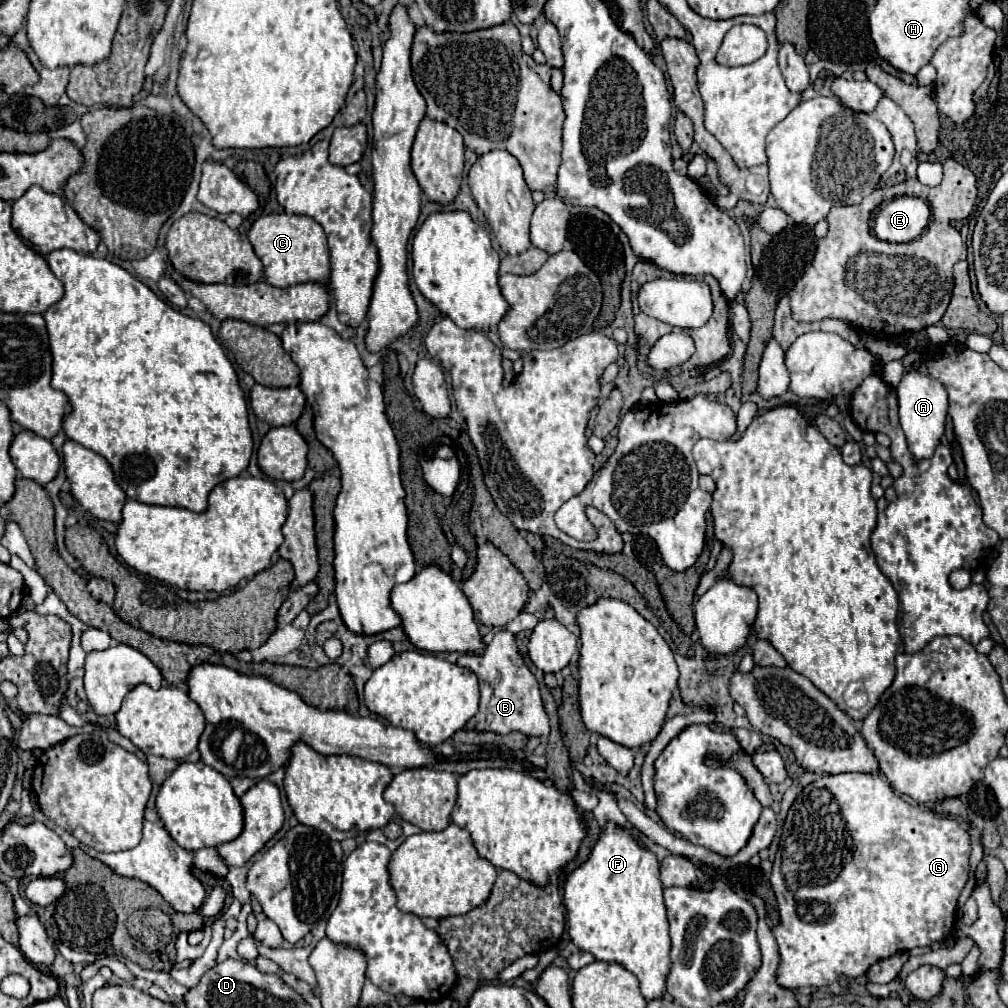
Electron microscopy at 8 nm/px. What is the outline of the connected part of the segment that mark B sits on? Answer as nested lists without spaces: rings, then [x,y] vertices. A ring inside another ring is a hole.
[[[502,630],[494,636],[494,640],[488,644],[484,656],[472,656],[464,654],[458,658],[458,666],[476,670],[480,678],[480,710],[478,714],[468,720],[466,730],[476,730],[476,732],[496,732],[496,734],[508,734],[508,732],[522,732],[526,736],[548,736],[550,726],[548,726],[548,716],[542,706],[540,698],[540,686],[534,674],[528,670],[524,664],[516,638],[512,632]],[[496,670],[498,670],[498,680],[496,680]]]

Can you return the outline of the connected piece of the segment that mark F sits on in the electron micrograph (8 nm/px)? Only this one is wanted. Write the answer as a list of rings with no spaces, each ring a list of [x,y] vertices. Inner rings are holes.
[[[614,824],[606,826],[606,832],[600,836],[590,858],[568,876],[564,886],[566,924],[574,946],[590,952],[598,962],[614,962],[632,972],[640,980],[642,996],[648,1002],[658,1000],[666,994],[666,980],[672,968],[668,920],[662,890],[664,888],[658,878],[656,856],[650,850],[640,848],[626,830],[620,830]]]

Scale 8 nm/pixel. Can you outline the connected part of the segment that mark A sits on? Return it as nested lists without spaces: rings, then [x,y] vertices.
[[[910,370],[902,376],[896,392],[898,392],[898,406],[900,406],[900,410],[898,410],[900,426],[906,434],[910,452],[914,454],[916,460],[932,456],[934,448],[938,446],[938,442],[944,434],[946,416],[948,416],[948,396],[946,396],[944,386],[934,378],[920,374],[918,370]]]

